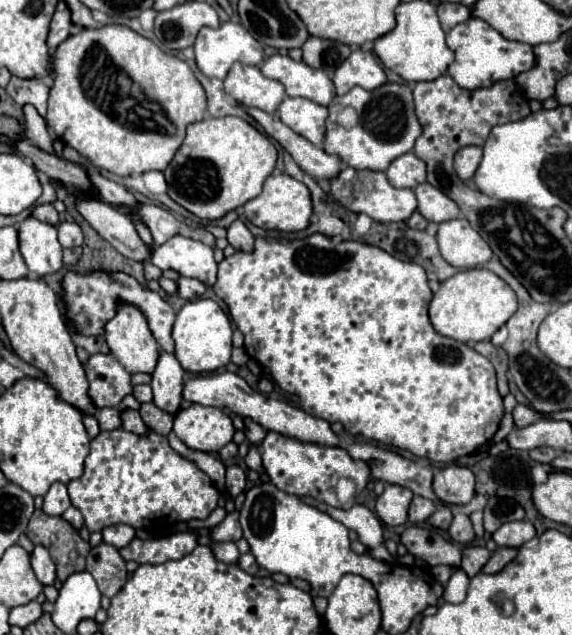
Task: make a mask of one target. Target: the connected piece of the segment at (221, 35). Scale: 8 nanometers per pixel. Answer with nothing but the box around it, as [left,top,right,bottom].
[193,21,263,79]

